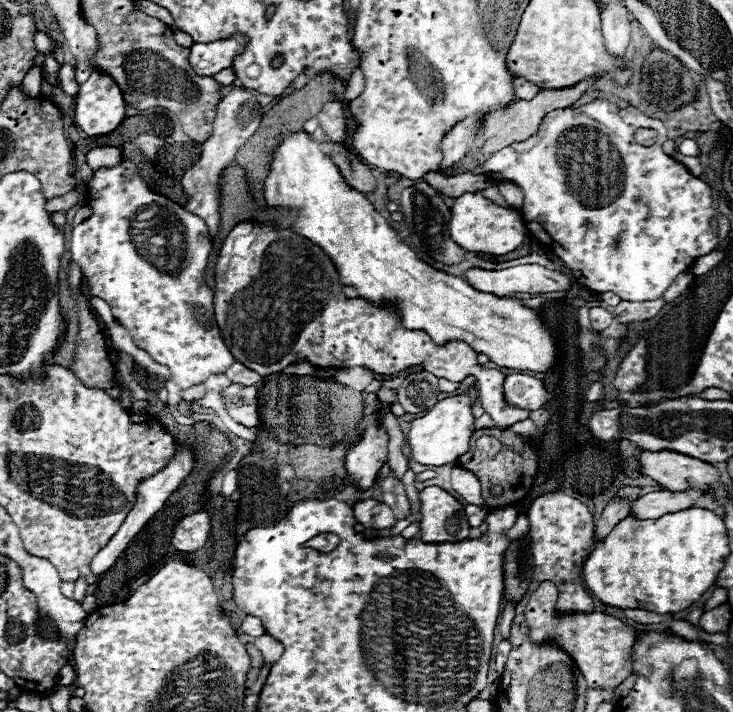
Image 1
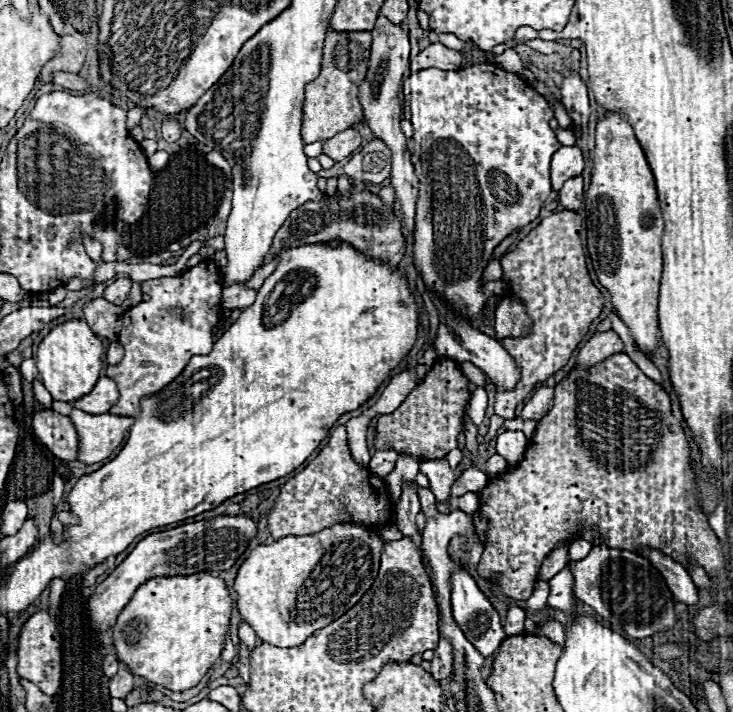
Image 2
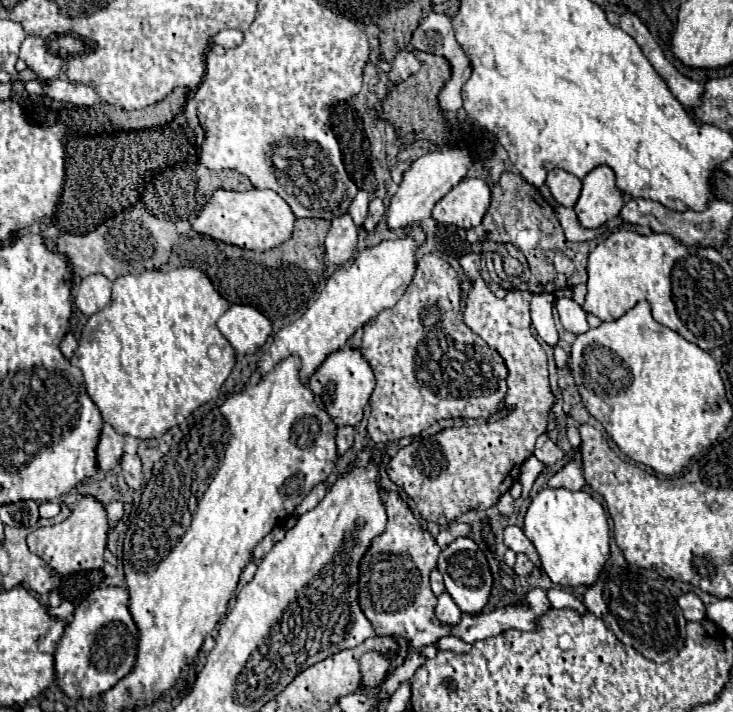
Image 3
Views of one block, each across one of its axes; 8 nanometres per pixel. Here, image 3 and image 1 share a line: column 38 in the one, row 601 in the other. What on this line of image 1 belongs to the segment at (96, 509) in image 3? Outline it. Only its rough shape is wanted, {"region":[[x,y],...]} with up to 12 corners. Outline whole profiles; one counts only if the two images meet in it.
{"region":[[552,582],[530,594],[530,640],[554,642],[588,688],[632,674],[638,630],[600,612],[556,614]]}

